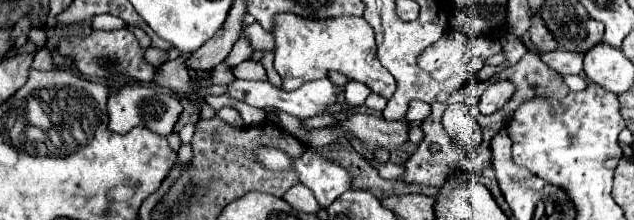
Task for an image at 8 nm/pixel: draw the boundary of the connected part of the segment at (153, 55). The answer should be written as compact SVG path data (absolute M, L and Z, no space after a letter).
M147 48L145 50L145 58L147 58L147 62L151 62L151 64L155 64L155 66L161 66L163 62L167 62L167 50L159 50L159 48Z

